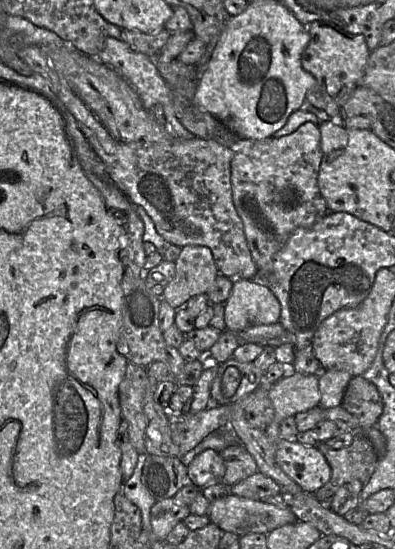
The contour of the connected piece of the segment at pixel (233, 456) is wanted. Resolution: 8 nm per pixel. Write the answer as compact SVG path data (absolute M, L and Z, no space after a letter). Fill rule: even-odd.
M242 444L229 446L219 454L224 460L226 468L222 482L228 486L232 486L258 472L254 457Z

